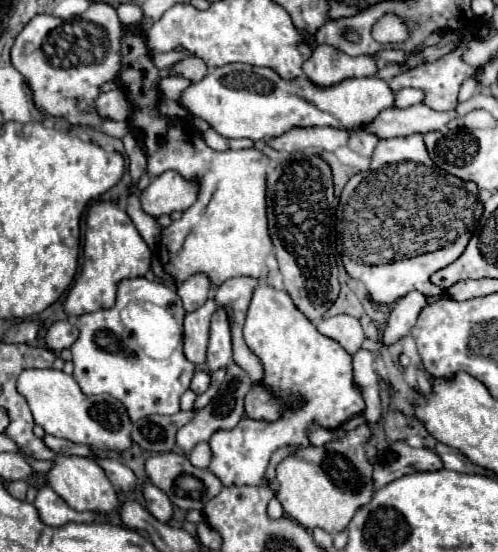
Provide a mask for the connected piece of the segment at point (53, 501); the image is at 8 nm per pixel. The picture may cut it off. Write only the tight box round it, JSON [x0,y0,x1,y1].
[34,487,96,527]

